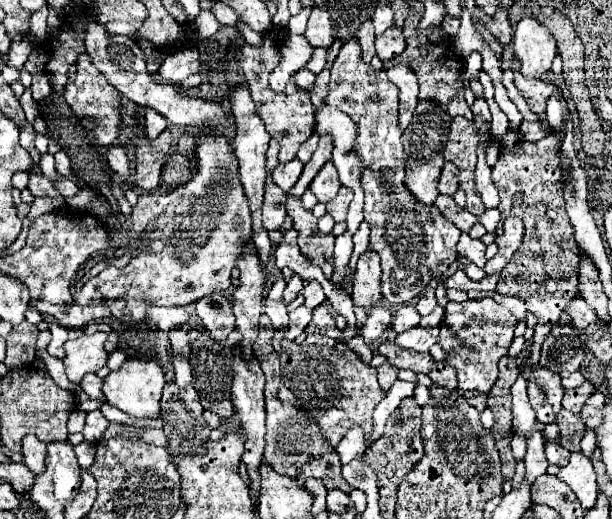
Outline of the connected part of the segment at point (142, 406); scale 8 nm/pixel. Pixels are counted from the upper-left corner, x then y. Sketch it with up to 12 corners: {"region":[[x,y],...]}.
{"region":[[127,358],[103,394],[133,418],[159,418],[159,362]]}

